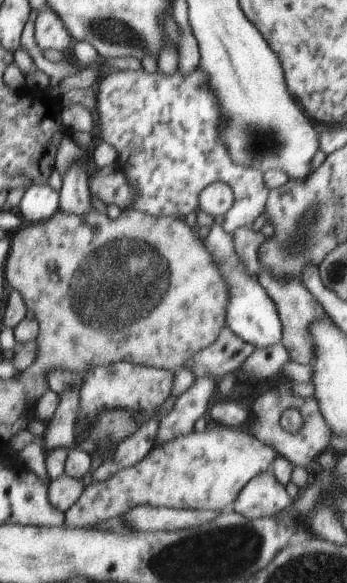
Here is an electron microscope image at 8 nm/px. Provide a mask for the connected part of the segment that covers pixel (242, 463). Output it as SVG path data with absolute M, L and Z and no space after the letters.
M210 426L203 432L193 431L189 436L179 436L177 440L165 442L159 448L152 448L148 454L133 466L123 468L103 482L89 484L77 499L75 506L64 514L67 528L87 528L109 521L115 516L126 513L136 506L169 507L174 509L205 509L224 511L239 498L240 491L249 480L255 479L261 472L269 471L273 460L279 456L275 448L253 438L253 428Z

